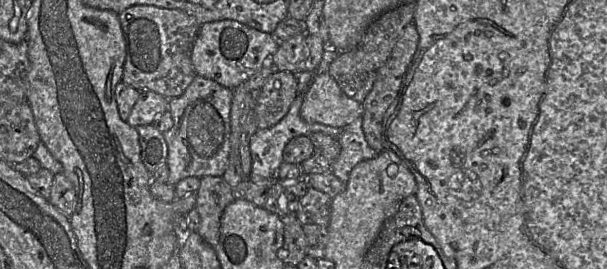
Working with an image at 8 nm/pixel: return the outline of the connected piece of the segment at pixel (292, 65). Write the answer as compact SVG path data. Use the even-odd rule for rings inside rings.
M303 31L279 43L278 50L272 56L274 69L300 72L306 53L306 33Z

